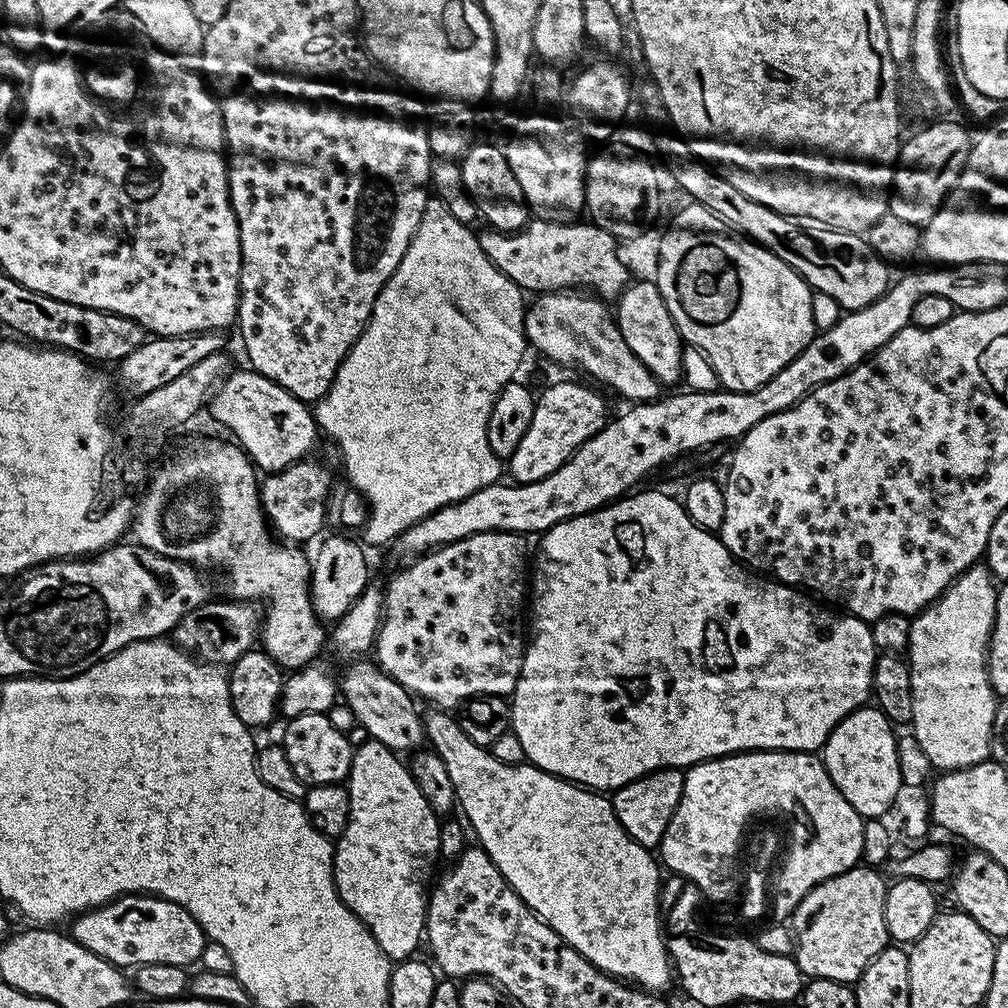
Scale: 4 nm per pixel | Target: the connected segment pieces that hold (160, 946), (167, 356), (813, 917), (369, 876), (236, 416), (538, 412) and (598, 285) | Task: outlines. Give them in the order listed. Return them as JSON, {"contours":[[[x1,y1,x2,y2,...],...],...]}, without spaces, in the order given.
{"contours":[[[119,896,101,908,81,912,71,924,73,940,121,970,135,970,141,964,150,963,169,963,178,967,195,965,206,943,202,926,194,922,192,915,161,896]],[[223,331,219,332,195,332,185,336,152,336,145,339,134,354,130,354,126,359,121,360,118,365,120,371,120,384,128,392,133,392,133,397,150,394,160,386,181,377,190,367,197,365,202,358,207,358,215,352,225,351]],[[857,866,851,868,849,872,843,872,841,876,830,877,828,880,824,880,814,886,814,888,802,898,797,908,794,909,790,917,790,932,794,937,794,959,805,977,815,978,817,980,833,980,834,982,855,985,856,979,862,974,862,970,866,970,866,966,870,966,870,962,874,958,878,958,878,954,882,954,884,948,889,947,890,937,886,930,886,894,888,893,889,881,887,879,883,880,876,872,879,871,872,866]],[[371,738,354,748,346,781,350,818,346,830,335,841,332,857,332,873,336,876,336,889,342,902,346,902,348,909,374,934,378,946,382,946,393,962,409,959,419,944,421,947,428,919,428,879,440,856,441,821,430,802,422,798,422,790,418,790,409,765,400,760,403,759,391,748]],[[233,370,210,401,212,416,233,432,248,459,261,473,271,474,305,459,316,444,318,425,313,409,255,370]],[[572,380,549,383,536,396,530,430,522,434,522,442,518,442,514,454,507,457,506,468,512,471,511,479,518,484,529,484,554,474,558,466,565,464,576,453,582,442,601,432,609,419,608,404,594,389,584,384,575,384]],[[532,218,519,232,481,231,480,245,486,258,525,293,587,290,601,298,619,297,629,283,630,273,618,260,617,237,597,224,580,223,559,224,556,220]]]}

